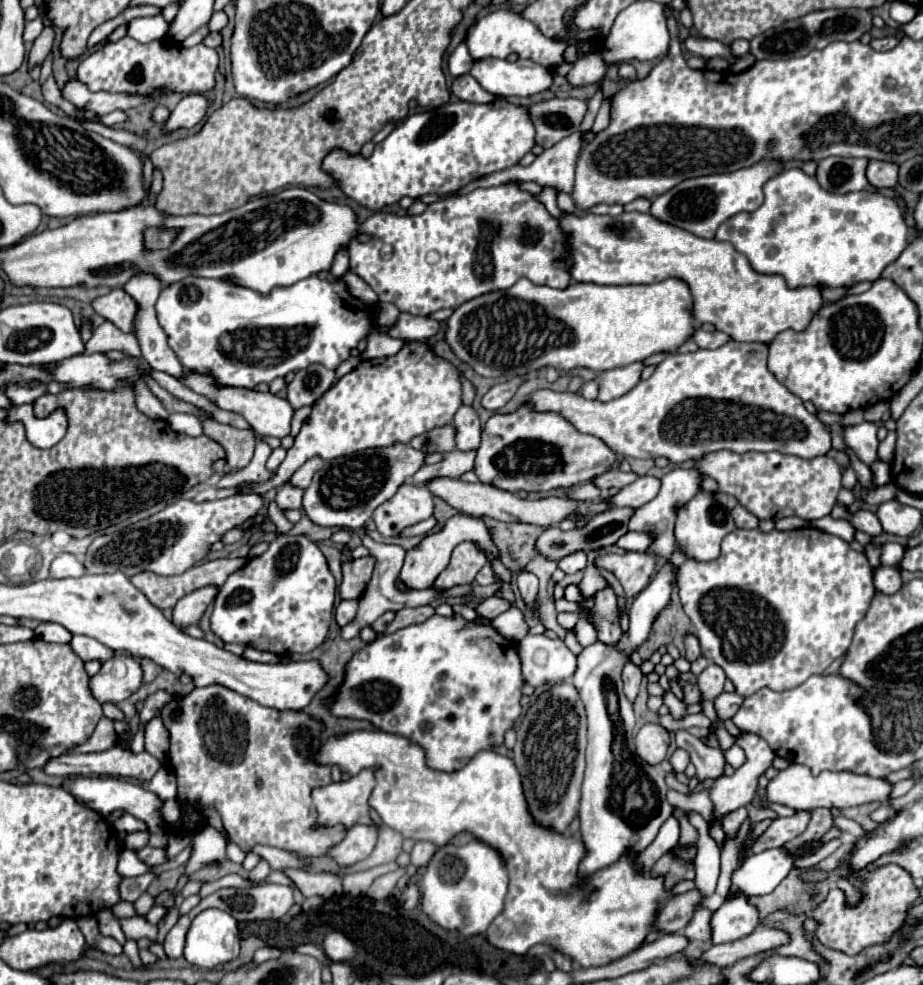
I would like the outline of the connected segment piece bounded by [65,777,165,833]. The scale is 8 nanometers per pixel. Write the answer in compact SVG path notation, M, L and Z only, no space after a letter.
M81 777L81 779L69 781L65 787L67 791L71 791L71 795L75 795L79 801L85 801L93 811L99 811L105 817L113 811L123 811L141 819L151 833L163 833L165 829L165 821L161 815L163 801L147 785L135 785L119 777Z

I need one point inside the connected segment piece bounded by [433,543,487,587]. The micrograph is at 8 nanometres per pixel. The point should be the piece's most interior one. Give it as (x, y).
(466, 561)

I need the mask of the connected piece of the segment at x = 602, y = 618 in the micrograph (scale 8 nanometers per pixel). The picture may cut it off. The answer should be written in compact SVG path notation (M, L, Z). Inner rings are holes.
M607 585L595 593L593 615L597 621L599 641L609 647L619 645L623 631L619 627L619 617L617 617L617 595L613 593L611 585Z

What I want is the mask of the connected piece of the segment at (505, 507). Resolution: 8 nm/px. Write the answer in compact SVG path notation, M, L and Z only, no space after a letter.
M435 477L427 483L427 489L441 497L445 503L449 503L451 507L467 513L467 515L479 515L479 517L493 517L499 521L527 521L527 523L535 523L535 525L559 525L565 517L569 517L571 513L589 513L589 515L597 515L599 511L609 509L607 503L603 501L565 501L565 499L557 499L557 497L549 497L549 499L521 499L515 493L509 491L499 491L497 487L485 485L485 483L465 483L461 479L451 479L451 477Z

